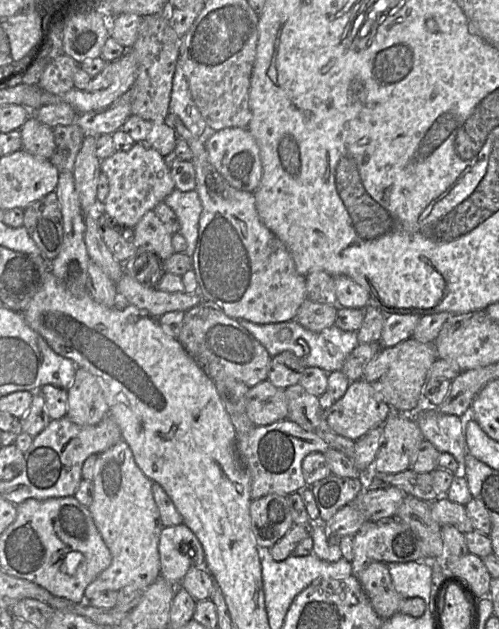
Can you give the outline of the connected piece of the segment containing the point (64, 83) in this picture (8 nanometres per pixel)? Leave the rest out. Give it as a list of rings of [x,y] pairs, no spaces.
[[[61,54],[46,66],[38,86],[54,95],[66,93],[74,88],[74,74],[79,65],[72,57]]]

